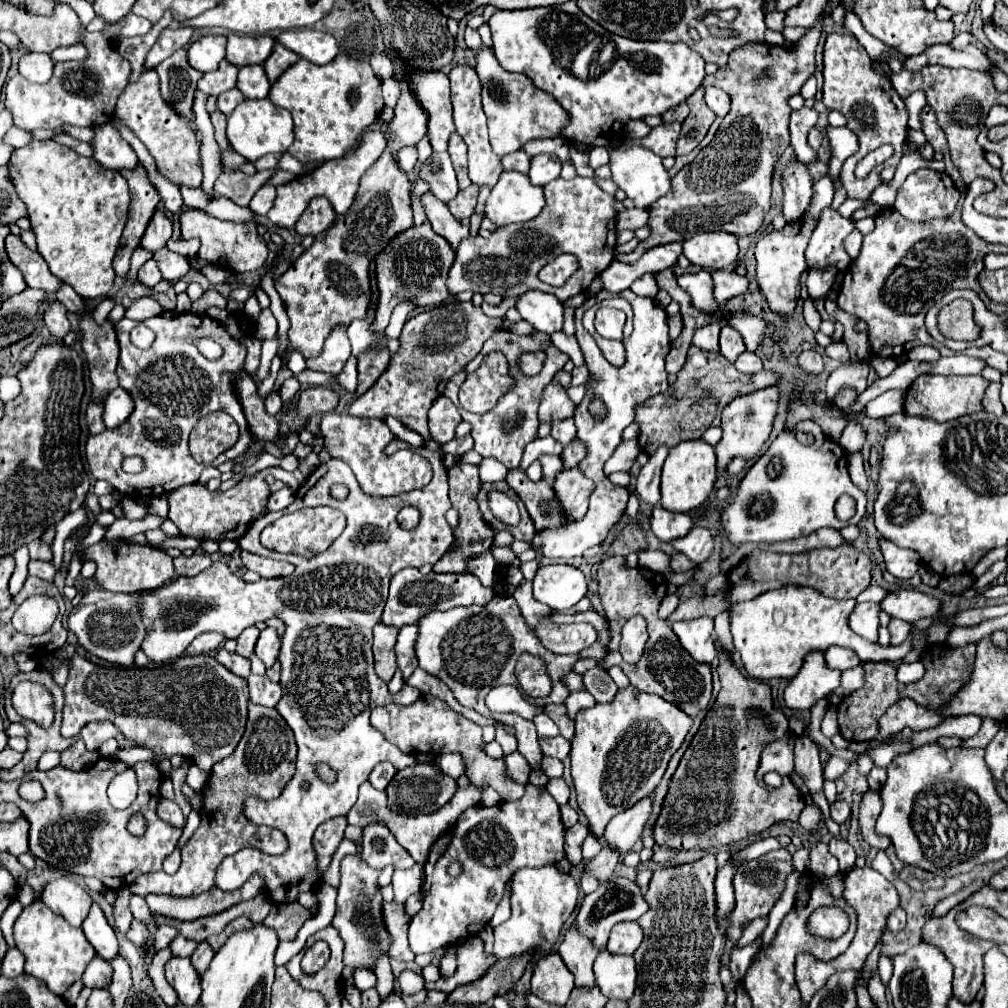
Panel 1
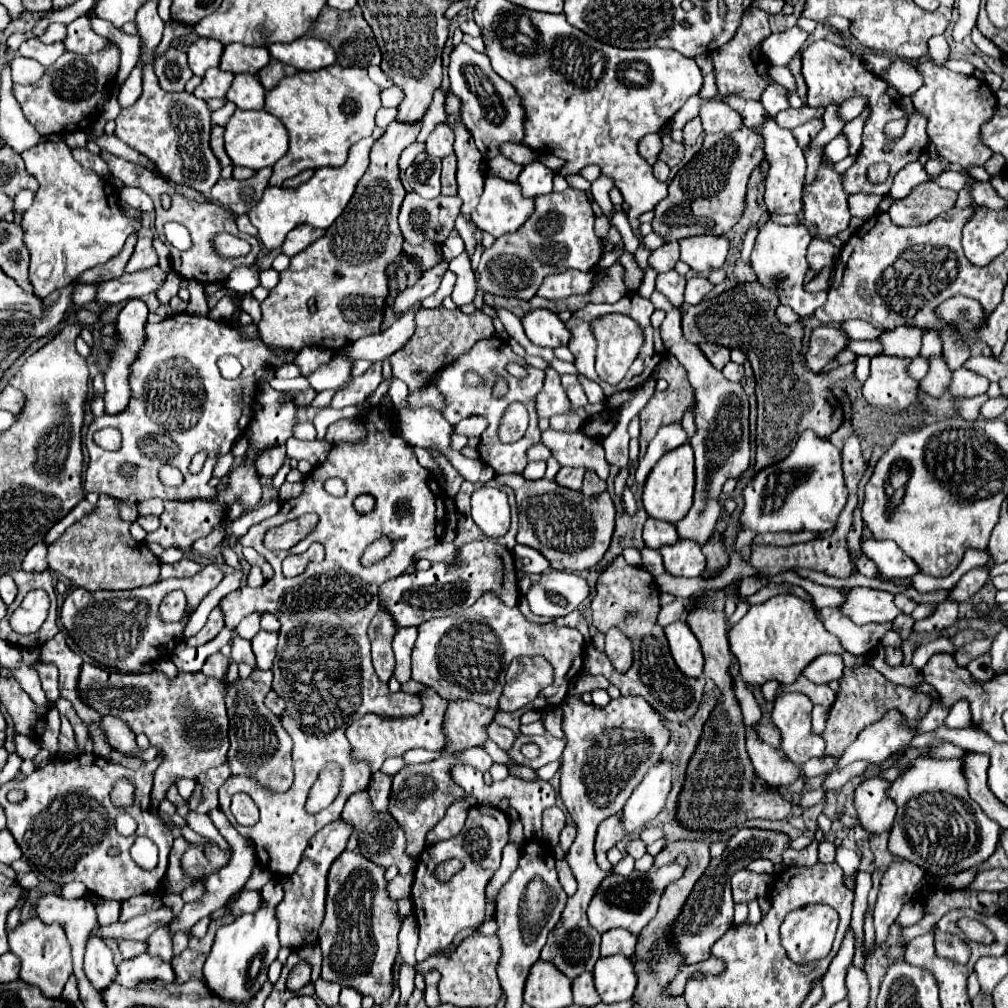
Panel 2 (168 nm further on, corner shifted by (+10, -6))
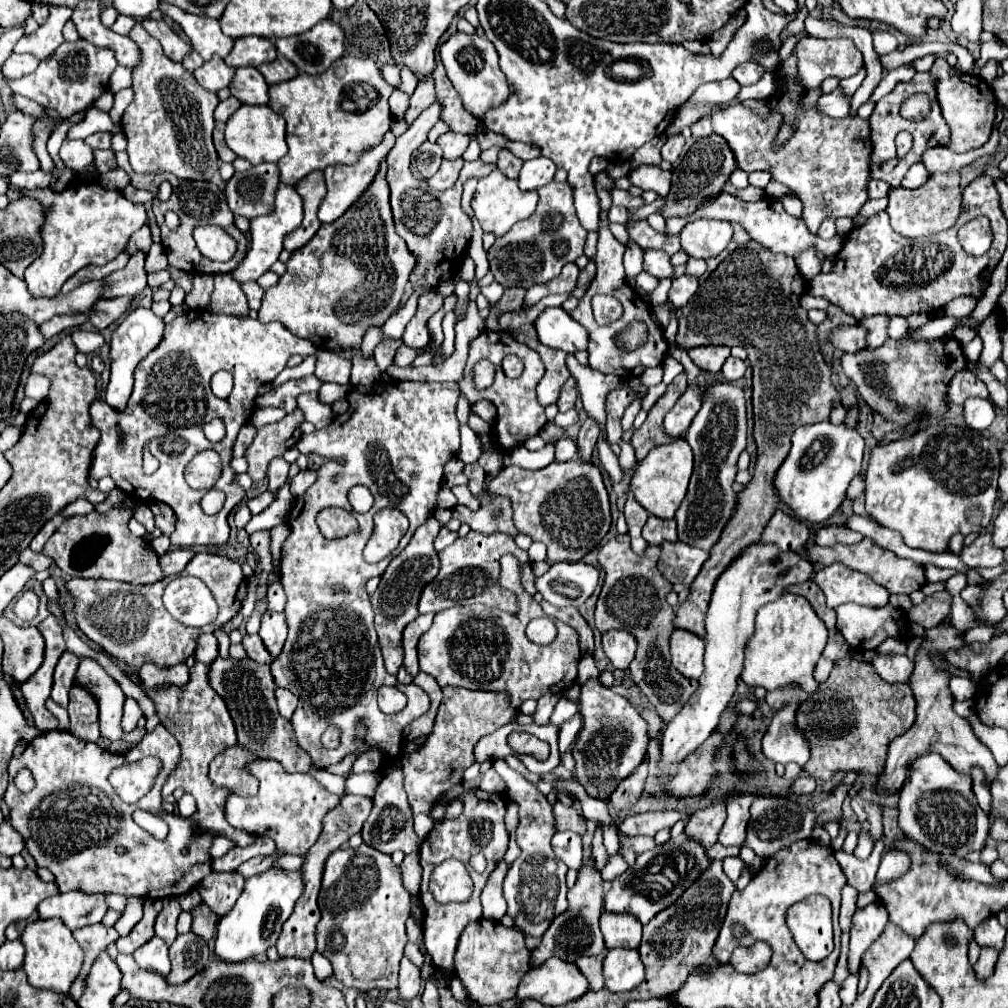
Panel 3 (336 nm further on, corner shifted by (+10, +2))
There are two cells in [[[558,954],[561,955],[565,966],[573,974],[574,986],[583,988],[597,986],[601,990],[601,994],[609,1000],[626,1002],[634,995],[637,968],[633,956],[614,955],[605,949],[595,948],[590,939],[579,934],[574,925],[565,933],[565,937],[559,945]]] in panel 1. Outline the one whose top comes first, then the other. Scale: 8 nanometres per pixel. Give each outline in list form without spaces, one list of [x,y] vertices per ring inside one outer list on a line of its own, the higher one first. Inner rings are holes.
[[[574,925],[565,933],[559,945],[558,954],[573,974],[574,986],[583,988],[596,986],[594,961],[601,950],[595,948],[590,939],[579,934]]]
[[[602,949],[594,961],[594,976],[596,986],[601,990],[601,994],[609,1000],[628,1001],[636,991],[637,968],[633,956],[614,955]]]

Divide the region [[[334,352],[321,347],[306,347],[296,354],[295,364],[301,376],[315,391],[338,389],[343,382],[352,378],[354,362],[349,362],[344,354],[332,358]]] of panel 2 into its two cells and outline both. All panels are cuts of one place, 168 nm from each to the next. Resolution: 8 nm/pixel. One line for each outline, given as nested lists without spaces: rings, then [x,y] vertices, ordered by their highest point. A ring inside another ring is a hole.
[[[306,347],[296,354],[295,364],[299,367],[301,376],[307,378],[308,375],[316,371],[316,368],[330,362],[334,352],[334,350],[321,347]]]
[[[341,354],[338,358],[332,358],[330,362],[316,368],[314,373],[307,376],[306,381],[310,388],[318,392],[338,389],[343,382],[352,378],[353,364],[354,362],[349,362],[348,358]]]

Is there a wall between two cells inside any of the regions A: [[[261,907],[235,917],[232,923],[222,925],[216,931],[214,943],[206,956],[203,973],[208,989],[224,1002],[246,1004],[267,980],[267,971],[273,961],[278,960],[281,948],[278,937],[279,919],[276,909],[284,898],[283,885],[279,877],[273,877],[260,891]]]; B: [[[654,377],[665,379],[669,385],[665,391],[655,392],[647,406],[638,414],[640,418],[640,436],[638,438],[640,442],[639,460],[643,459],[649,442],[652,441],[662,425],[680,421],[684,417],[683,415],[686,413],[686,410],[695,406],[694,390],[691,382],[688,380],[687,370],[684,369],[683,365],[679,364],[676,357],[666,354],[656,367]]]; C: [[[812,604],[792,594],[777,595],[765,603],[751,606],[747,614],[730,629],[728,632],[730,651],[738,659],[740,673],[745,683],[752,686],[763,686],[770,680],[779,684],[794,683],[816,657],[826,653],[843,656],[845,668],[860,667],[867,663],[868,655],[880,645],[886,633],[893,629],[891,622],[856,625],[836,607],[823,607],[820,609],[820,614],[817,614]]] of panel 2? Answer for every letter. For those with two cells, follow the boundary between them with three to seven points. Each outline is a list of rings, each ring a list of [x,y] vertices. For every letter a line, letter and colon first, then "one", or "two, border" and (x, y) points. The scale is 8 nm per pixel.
A: one
B: one
C: two, border (818, 614), (818, 619), (822, 625), (845, 649), (853, 654), (861, 654), (866, 657)

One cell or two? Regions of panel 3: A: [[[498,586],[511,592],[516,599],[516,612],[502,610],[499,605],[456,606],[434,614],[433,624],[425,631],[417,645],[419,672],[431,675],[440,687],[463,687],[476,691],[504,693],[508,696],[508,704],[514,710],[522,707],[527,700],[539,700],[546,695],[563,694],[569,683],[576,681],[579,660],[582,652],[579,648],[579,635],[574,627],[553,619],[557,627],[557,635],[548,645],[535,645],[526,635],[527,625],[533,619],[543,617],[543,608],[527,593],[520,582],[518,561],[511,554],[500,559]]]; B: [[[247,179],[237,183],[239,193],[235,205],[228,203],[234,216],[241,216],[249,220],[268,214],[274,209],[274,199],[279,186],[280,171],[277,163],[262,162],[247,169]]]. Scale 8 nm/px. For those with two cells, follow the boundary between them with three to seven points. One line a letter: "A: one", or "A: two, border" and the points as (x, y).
A: one
B: one

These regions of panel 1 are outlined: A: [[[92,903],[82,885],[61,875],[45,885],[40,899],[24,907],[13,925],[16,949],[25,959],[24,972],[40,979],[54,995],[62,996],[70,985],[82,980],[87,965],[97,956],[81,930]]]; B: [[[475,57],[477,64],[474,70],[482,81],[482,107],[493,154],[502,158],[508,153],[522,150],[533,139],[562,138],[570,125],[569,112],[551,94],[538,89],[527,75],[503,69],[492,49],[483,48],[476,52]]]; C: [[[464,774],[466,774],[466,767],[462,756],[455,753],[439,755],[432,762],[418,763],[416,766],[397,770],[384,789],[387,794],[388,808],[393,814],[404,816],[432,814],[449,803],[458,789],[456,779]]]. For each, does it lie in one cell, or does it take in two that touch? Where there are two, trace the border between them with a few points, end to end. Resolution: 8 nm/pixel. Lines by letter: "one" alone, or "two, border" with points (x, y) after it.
A: two, border (39, 899), (50, 910), (60, 914), (72, 925), (80, 928)
B: one
C: two, border (431, 763), (443, 772), (455, 780)

